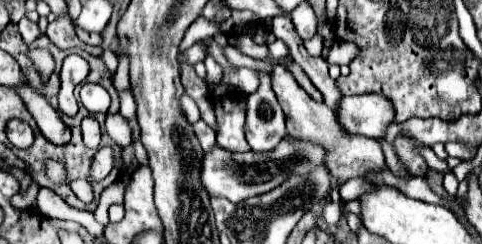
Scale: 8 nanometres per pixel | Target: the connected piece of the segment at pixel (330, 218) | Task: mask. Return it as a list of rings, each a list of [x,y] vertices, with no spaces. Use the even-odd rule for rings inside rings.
[[[335,186],[330,192],[332,202],[328,203],[323,210],[322,217],[324,218],[327,226],[336,226],[342,215],[342,202],[339,195],[340,186]]]

